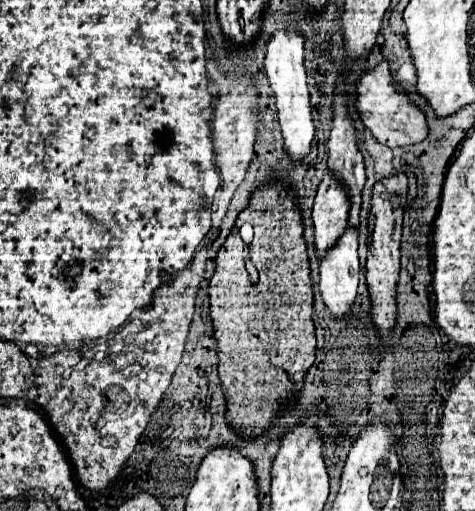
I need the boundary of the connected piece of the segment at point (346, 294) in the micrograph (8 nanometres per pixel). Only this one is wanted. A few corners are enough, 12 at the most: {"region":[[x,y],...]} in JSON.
{"region":[[348,226],[320,260],[320,292],[332,316],[354,304],[358,230]]}

